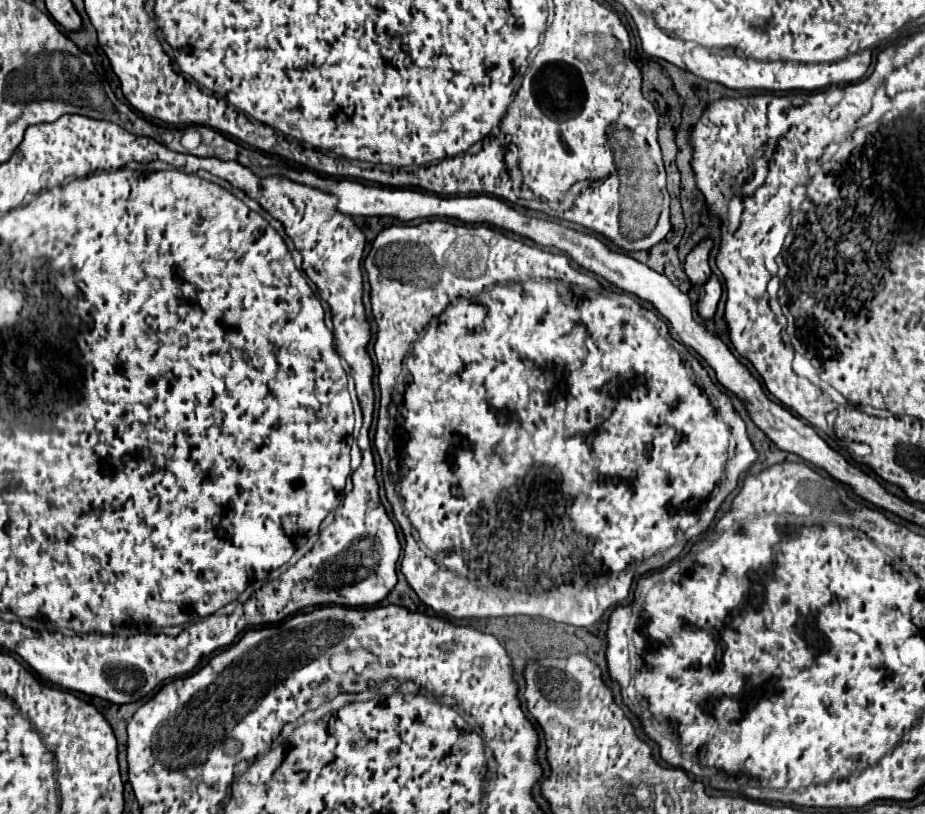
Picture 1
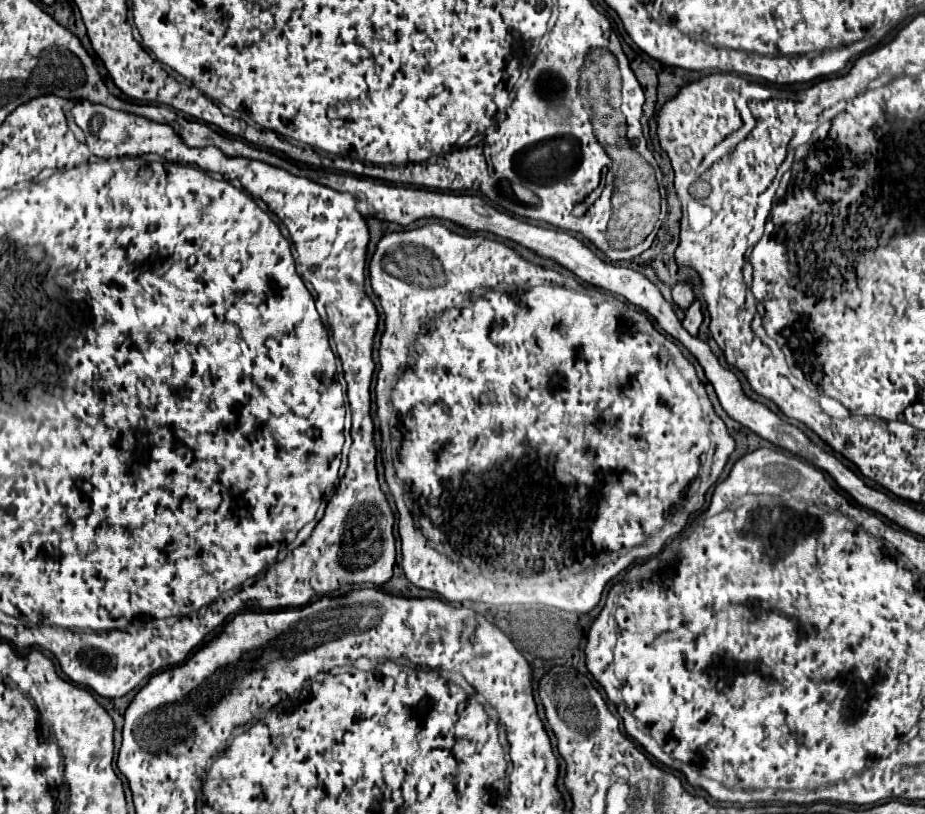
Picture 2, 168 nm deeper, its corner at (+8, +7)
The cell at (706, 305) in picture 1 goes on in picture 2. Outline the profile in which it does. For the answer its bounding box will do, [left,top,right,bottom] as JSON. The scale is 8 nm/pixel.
[683,301,703,335]

